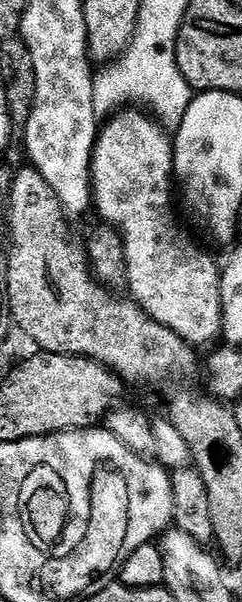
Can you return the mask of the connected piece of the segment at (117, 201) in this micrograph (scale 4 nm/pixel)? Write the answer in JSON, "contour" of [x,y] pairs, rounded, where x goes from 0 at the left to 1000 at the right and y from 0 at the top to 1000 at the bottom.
{"contour":[[[475,194],[463,201],[475,199],[475,203],[455,204],[442,211],[438,208],[417,214],[417,219],[405,224],[401,236],[388,238],[388,261],[372,266],[372,306],[380,311],[380,342],[384,347],[405,347],[405,355],[426,370],[450,372],[471,377],[471,380],[488,382],[504,387],[504,404],[512,405],[512,419],[521,420],[521,465],[517,473],[525,477],[537,475],[537,483],[529,483],[533,493],[550,497],[550,500],[570,503],[570,510],[587,513],[612,525],[628,525],[628,532],[645,532],[661,538],[678,538],[678,545],[694,545],[711,551],[727,551],[727,558],[744,558],[752,563],[760,563],[769,568],[781,568],[789,575],[806,578],[831,578],[835,573],[847,571],[847,568],[868,568],[888,560],[893,563],[905,560],[905,555],[917,548],[917,475],[909,470],[909,442],[897,442],[893,437],[880,435],[876,430],[864,429],[860,424],[847,422],[843,417],[831,415],[826,410],[802,409],[802,402],[793,397],[781,395],[777,390],[764,389],[760,384],[748,382],[744,377],[736,377],[736,369],[727,364],[719,364],[719,349],[711,344],[702,344],[702,302],[711,309],[711,297],[719,296],[719,246],[707,239],[707,234],[690,229],[690,224],[674,219],[669,213],[657,211],[657,208],[628,199],[616,199],[612,203],[595,196],[570,196],[558,199],[558,203],[512,203],[504,198]]]}

